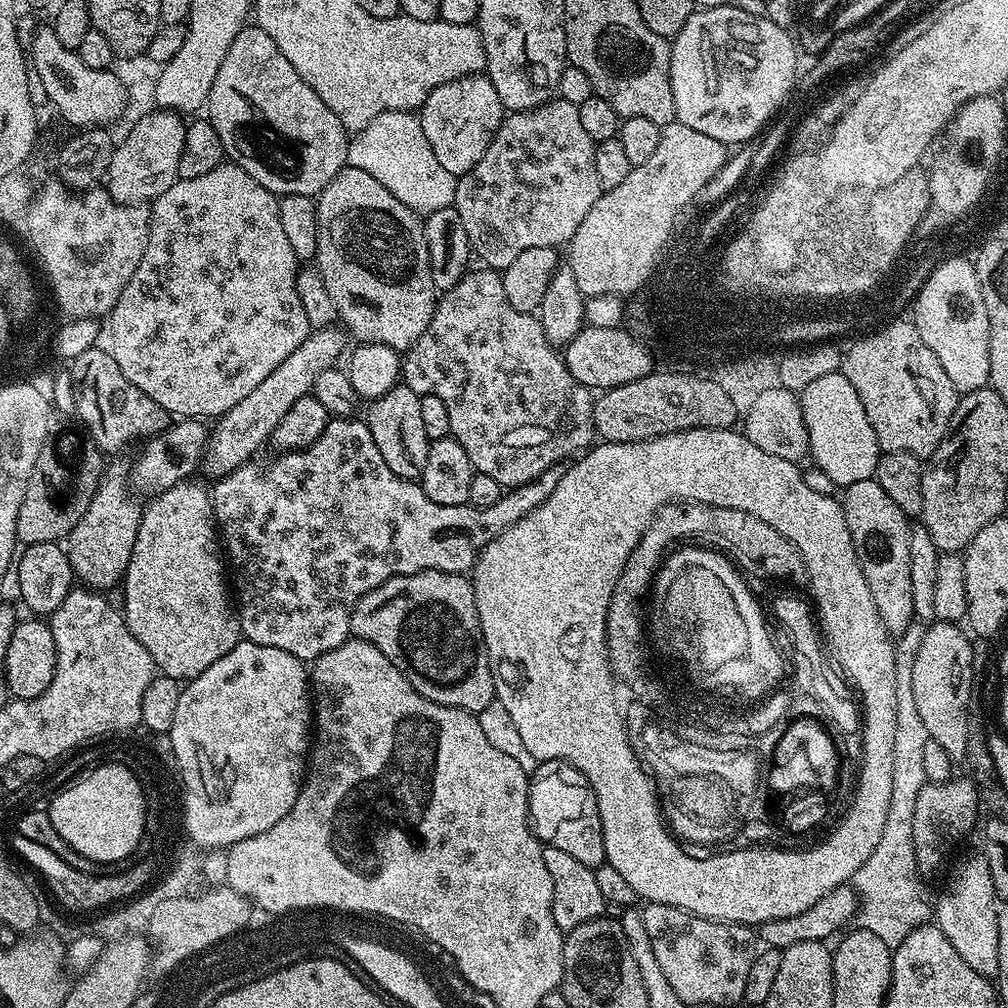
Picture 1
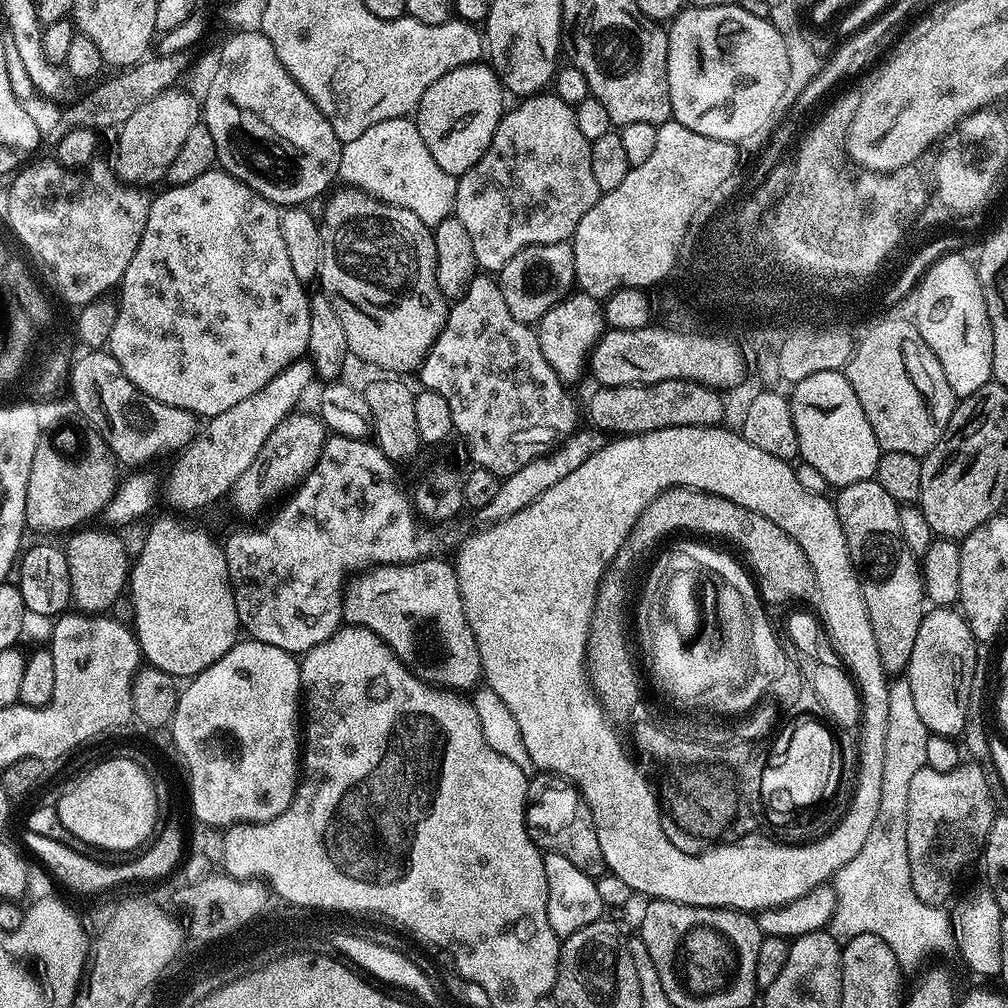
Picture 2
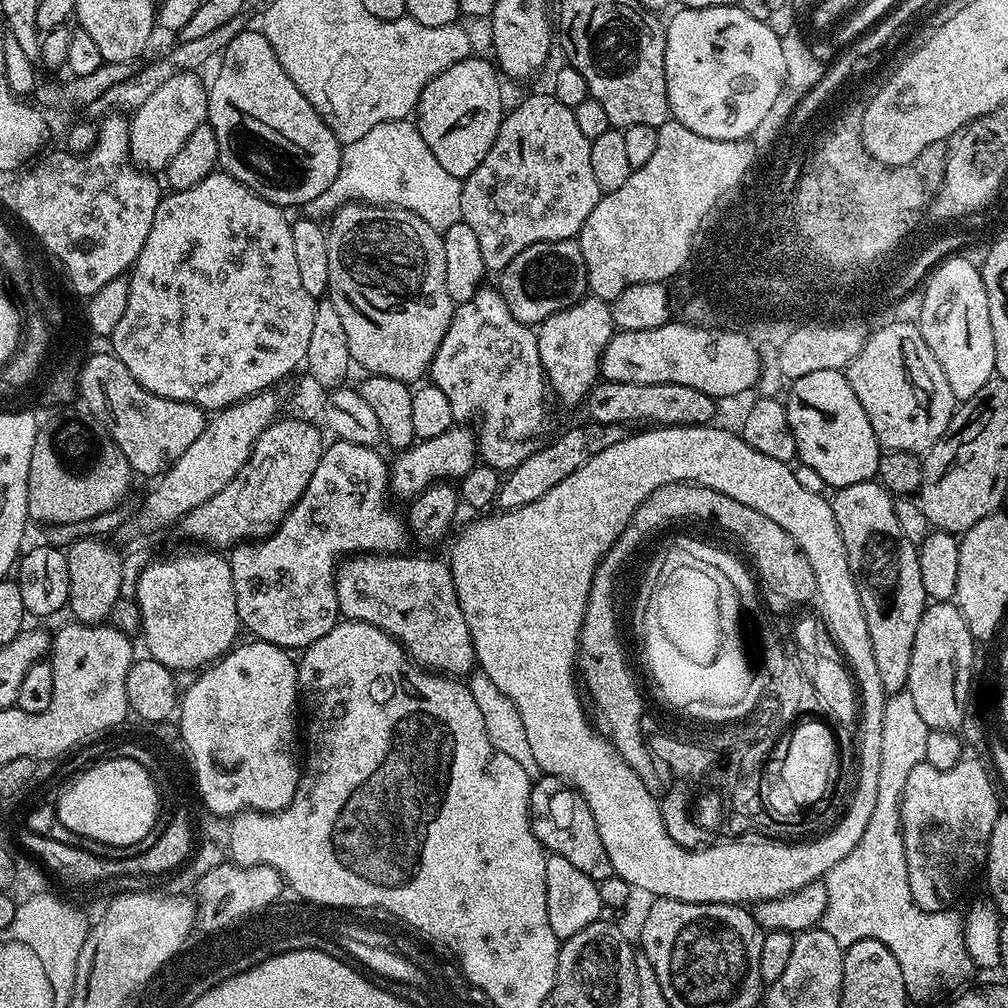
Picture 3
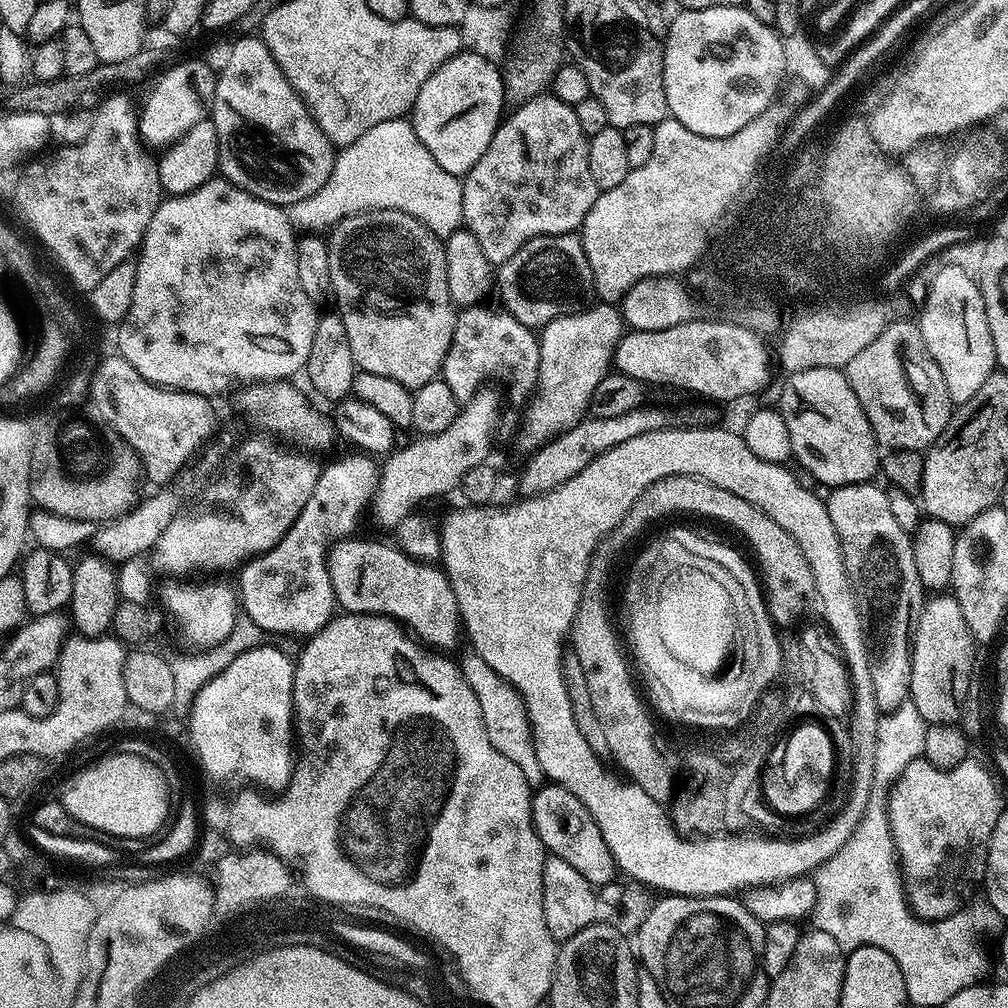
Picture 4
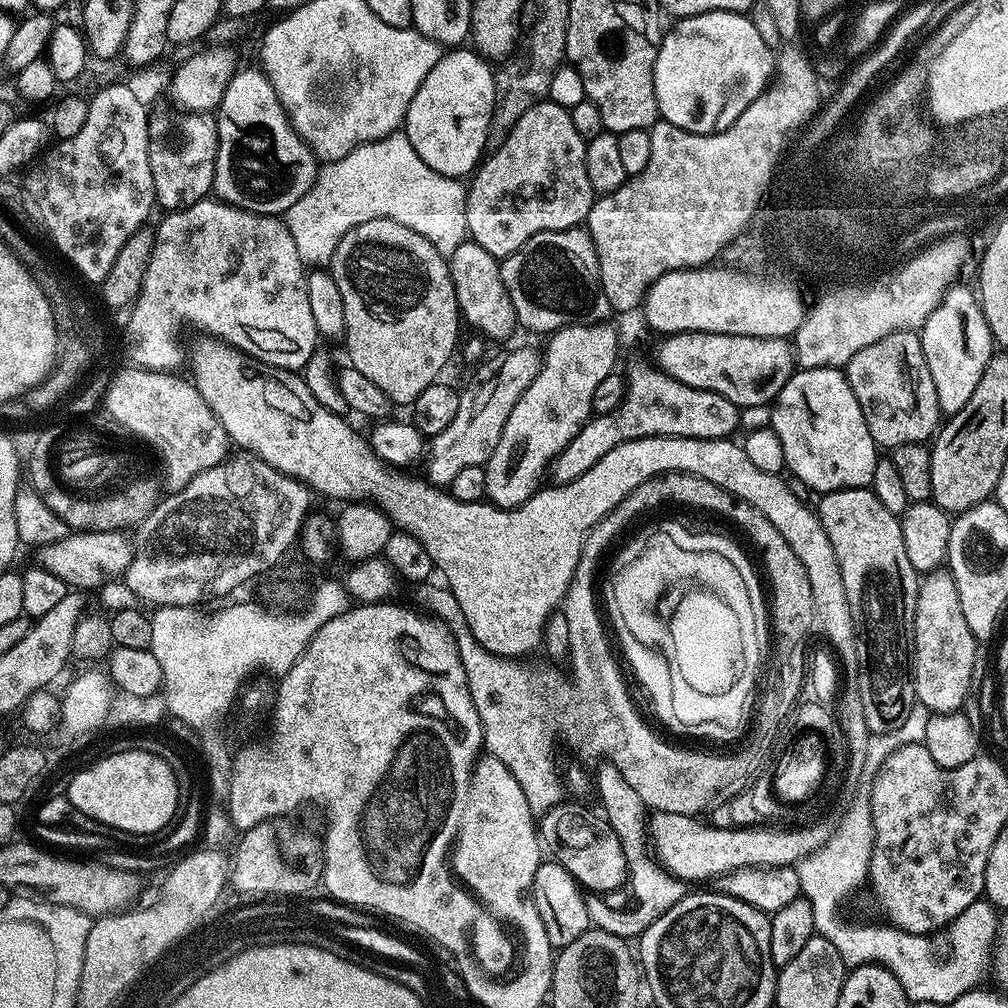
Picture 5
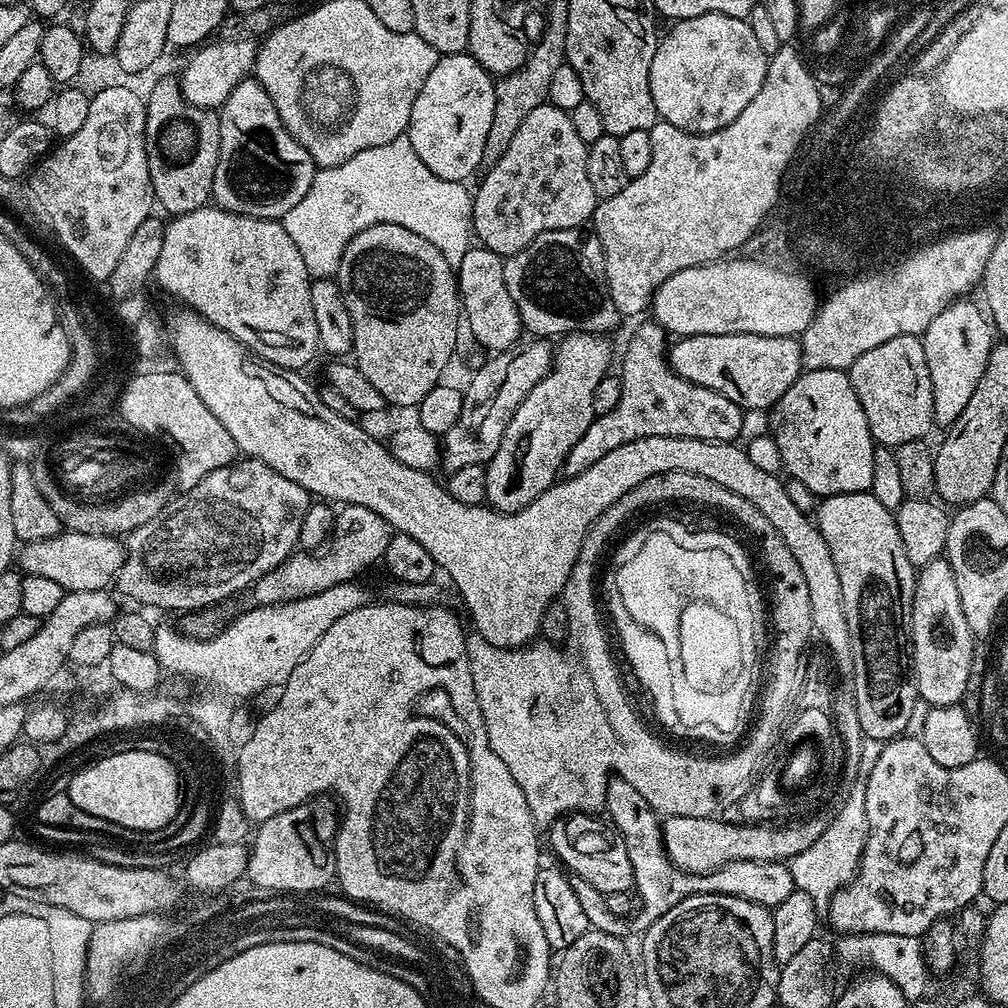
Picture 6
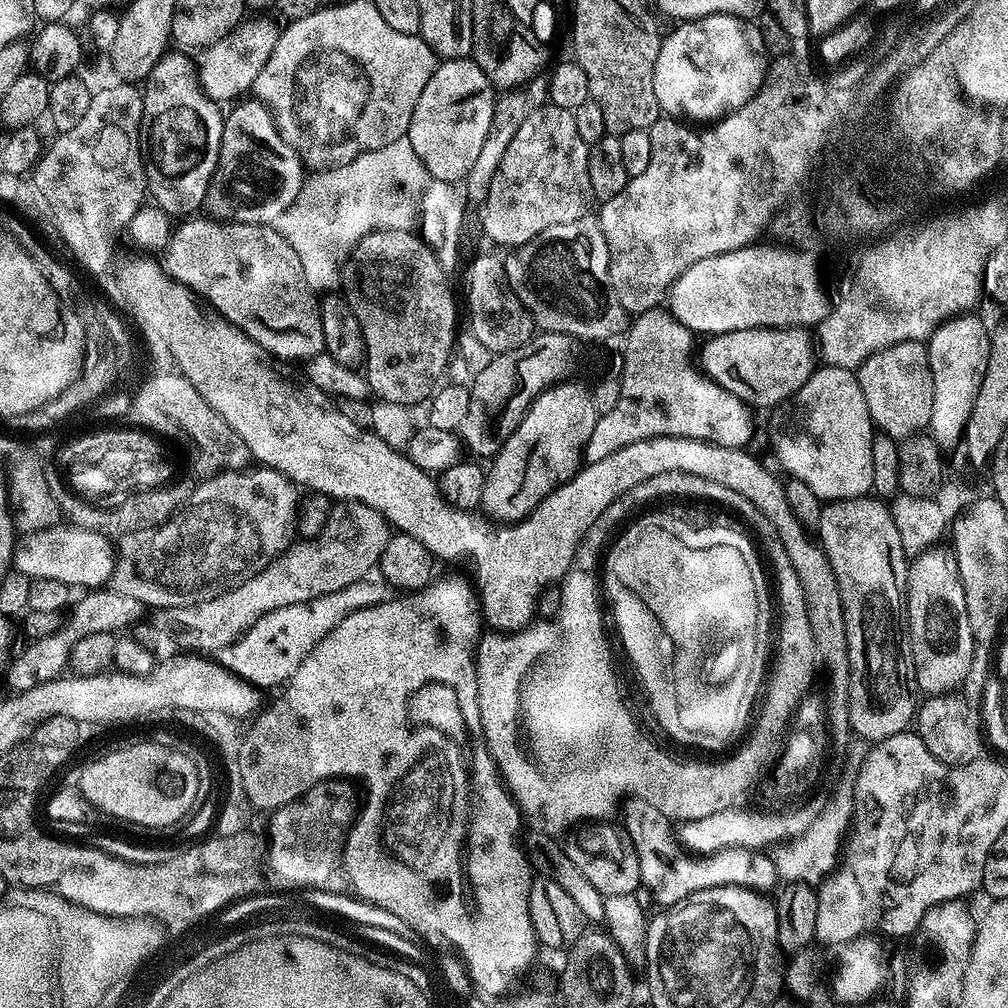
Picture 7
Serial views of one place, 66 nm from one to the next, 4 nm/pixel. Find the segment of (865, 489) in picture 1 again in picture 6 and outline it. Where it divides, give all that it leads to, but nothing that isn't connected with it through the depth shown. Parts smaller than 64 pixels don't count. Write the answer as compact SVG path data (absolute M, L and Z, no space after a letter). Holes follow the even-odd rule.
M871 491L823 497L815 509L814 519L822 538L826 538L826 546L830 546L834 567L838 569L838 582L842 582L844 621L852 643L850 677L857 699L858 722L862 722L862 730L869 740L895 740L896 737L907 733L910 714L914 714L914 706L918 702L910 652L905 645L904 648L900 645L900 640L907 641L910 636L917 569L910 562L910 558L906 558L902 534L898 534L893 509L882 506L882 502L878 502L878 498L874 498Z

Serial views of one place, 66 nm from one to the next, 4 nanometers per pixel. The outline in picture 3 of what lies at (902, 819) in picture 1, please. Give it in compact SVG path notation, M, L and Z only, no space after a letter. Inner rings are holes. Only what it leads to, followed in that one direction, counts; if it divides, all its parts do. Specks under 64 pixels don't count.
M907 690L891 693L884 704L882 718L882 762L878 765L878 800L874 812L858 846L846 854L823 877L822 883L828 895L822 927L836 938L843 949L854 942L877 940L898 958L902 966L902 978L913 1001L924 1000L940 984L960 984L974 965L966 950L964 922L951 911L927 912L914 902L910 894L910 882L906 874L906 850L904 835L900 829L900 799L906 788L906 778L914 766L924 763L926 738L929 734L926 722L918 715L914 698Z

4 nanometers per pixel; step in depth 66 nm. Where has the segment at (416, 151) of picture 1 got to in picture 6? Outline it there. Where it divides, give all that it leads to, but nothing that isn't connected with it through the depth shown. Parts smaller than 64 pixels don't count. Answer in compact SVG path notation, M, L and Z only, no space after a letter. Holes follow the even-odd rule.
M407 135L394 138L394 142L386 142L386 146L374 146L370 150L362 150L358 154L354 154L354 158L350 158L346 162L342 162L338 166L330 166L329 168L321 168L317 171L315 178L312 179L310 190L306 190L306 194L302 198L302 202L298 202L298 206L294 206L282 217L282 223L286 234L290 234L290 242L294 242L294 246L298 246L298 254L302 254L302 262L306 262L309 273L316 278L332 278L335 277L336 267L340 264L342 254L346 250L346 246L350 242L350 238L354 238L354 234L358 234L362 230L366 230L375 224L397 224L406 230L414 230L414 234L418 234L422 238L426 238L426 242L430 242L436 247L444 257L450 262L458 262L461 257L468 252L470 247L470 221L472 218L472 196L467 192L465 185L458 180L443 180L438 178L438 174L434 174L430 170L430 166L426 166L426 162L422 162L422 158L418 158L414 146L408 140Z

